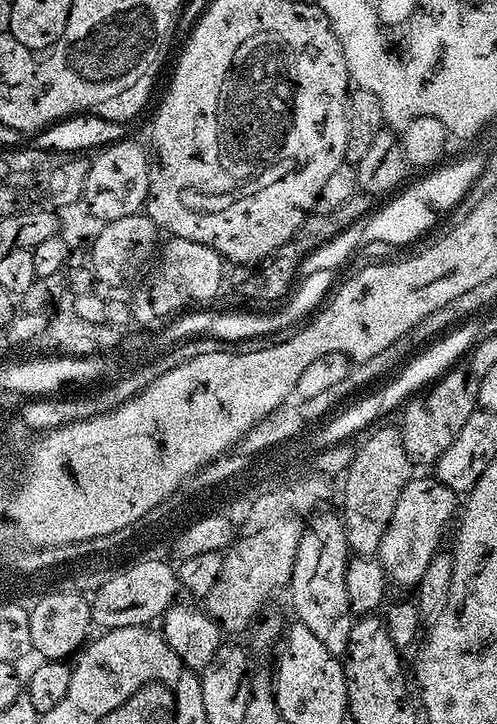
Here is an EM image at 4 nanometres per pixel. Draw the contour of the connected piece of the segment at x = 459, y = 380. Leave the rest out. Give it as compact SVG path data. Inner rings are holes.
M459 368L451 369L446 372L439 380L435 381L426 391L411 397L403 407L402 422L400 422L400 433L403 436L403 448L407 452L415 465L428 464L433 465L442 452L454 442L458 432L466 424L470 414L477 411L477 386L479 381L467 371L460 371Z

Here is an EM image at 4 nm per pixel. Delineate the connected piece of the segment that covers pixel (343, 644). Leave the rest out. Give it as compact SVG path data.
M320 510L304 525L304 533L298 542L298 554L294 558L292 579L288 581L287 595L292 595L295 619L306 630L318 637L318 642L330 650L330 654L343 657L348 651L350 630L354 613L346 594L346 566L350 549L346 542L344 521L339 515Z

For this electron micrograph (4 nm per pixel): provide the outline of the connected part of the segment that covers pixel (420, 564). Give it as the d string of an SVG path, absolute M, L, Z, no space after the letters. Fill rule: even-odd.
M417 475L405 486L402 494L398 494L398 506L394 506L390 526L386 526L386 534L382 534L378 559L393 584L415 586L420 583L422 574L426 574L426 566L430 566L437 552L441 551L443 544L440 543L444 540L448 523L451 520L453 523L458 512L458 493L428 476Z

